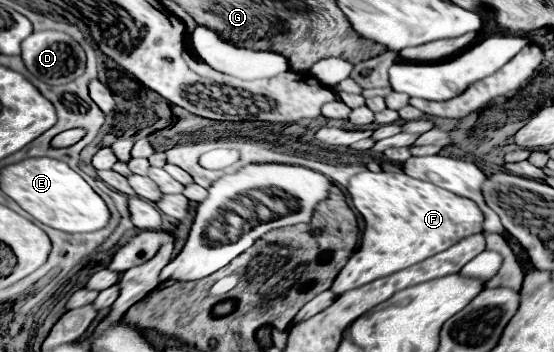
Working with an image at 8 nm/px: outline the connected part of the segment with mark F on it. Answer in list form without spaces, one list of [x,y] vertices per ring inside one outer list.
[[[358,173],[350,179],[348,193],[354,207],[362,213],[366,227],[358,251],[352,253],[330,287],[330,291],[336,295],[342,295],[352,287],[370,283],[376,277],[416,265],[452,247],[468,235],[482,233],[484,215],[474,201],[454,195],[428,181],[408,177],[404,173]]]

